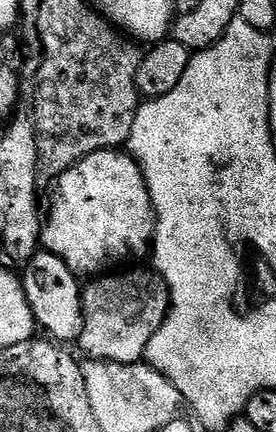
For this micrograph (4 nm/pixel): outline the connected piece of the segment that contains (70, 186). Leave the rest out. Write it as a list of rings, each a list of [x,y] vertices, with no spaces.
[[[117,148],[114,150],[99,150],[98,152],[94,152],[90,156],[86,156],[81,162],[78,164],[74,164],[74,168],[70,168],[65,174],[61,176],[61,178],[55,179],[54,186],[56,186],[56,191],[52,194],[52,211],[47,211],[46,214],[46,221],[43,223],[42,226],[42,246],[45,251],[49,254],[53,254],[54,256],[58,256],[59,258],[64,261],[65,264],[67,264],[70,269],[72,270],[72,273],[77,276],[85,276],[84,274],[88,274],[87,276],[100,276],[103,275],[105,272],[112,272],[115,271],[117,268],[123,267],[125,264],[123,262],[128,262],[132,258],[132,250],[136,254],[144,254],[153,249],[154,243],[156,241],[156,210],[152,206],[152,197],[150,196],[150,192],[148,191],[148,185],[146,184],[146,180],[144,179],[144,174],[140,170],[140,165],[136,163],[136,159],[132,157],[131,153],[125,152],[123,149]]]

